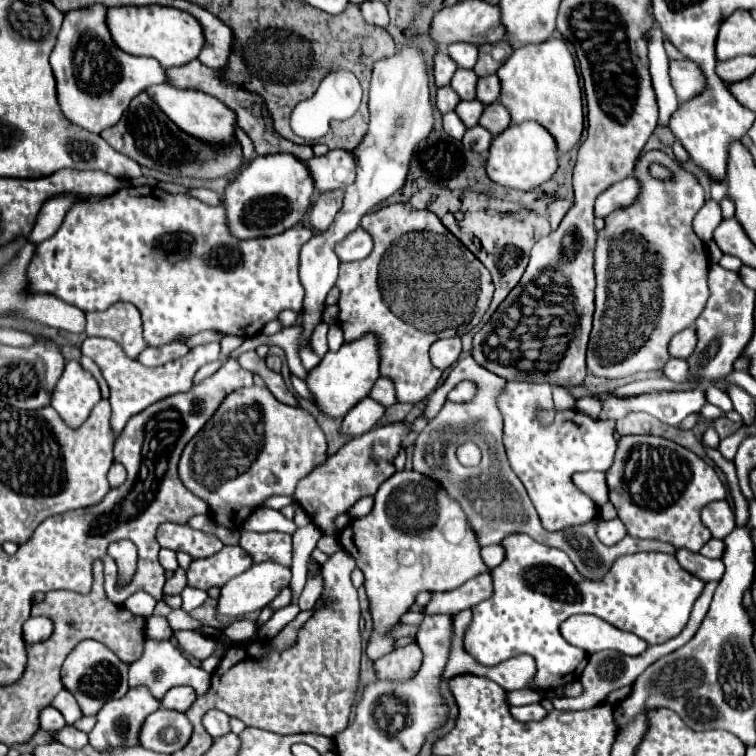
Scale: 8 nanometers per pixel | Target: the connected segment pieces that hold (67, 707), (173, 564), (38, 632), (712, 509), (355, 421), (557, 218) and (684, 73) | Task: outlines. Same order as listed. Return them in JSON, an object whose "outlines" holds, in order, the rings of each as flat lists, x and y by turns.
{"outlines":[[[60,690,60,692,54,696,52,706,64,716,66,724,74,724,78,718,82,718,82,712,80,712,76,700,74,700,72,694,68,694,66,690]],[[160,550,160,564,166,568,166,570,170,570,170,572,174,572,176,568,178,568,178,562,176,562,176,552,172,552,172,550]],[[36,616,36,618,28,618,24,622,24,642,30,642,30,644,44,642,50,638,52,632,54,632,54,624,50,618]],[[718,500,718,502,704,506,702,522,710,528,714,538,724,538,736,528,734,510,730,508,730,504,726,500]],[[366,396,364,400,360,400,360,404,356,404,356,408,352,408,352,412,348,412,348,416,344,418,342,424,342,432,350,434,350,436,362,436,364,432,368,432,382,416,384,416,386,408,382,404,378,404,376,400,372,400,370,396]],[[554,200,548,208,548,216,550,216,550,224,552,224,552,230,558,228,558,224,562,222,562,216,570,210,572,202,570,200]],[[672,60,670,78,678,94,678,102,686,102,694,96,700,96,706,90,706,76,702,68,692,60]]]}

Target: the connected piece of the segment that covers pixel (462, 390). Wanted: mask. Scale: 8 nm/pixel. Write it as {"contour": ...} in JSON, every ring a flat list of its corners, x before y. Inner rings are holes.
{"contour":[[462,380,458,382,450,394,448,394,448,400,454,400,454,402,466,402,466,400,472,400,472,396,476,394,476,386,470,382,470,380]]}

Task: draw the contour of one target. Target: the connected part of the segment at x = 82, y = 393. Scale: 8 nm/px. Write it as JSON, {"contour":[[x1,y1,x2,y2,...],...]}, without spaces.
{"contour":[[68,362,62,378,52,392,52,408,62,416,62,420,78,428,90,416,92,408,100,402,98,382,90,372,86,372,80,362]]}

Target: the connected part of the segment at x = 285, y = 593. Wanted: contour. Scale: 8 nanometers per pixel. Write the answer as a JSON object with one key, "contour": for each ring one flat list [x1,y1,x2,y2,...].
{"contour":[[284,588,284,590,282,590,282,592,272,600,270,606,272,606,274,610,280,610,280,608,288,606,290,602,292,602,292,590,290,590,290,588]]}

